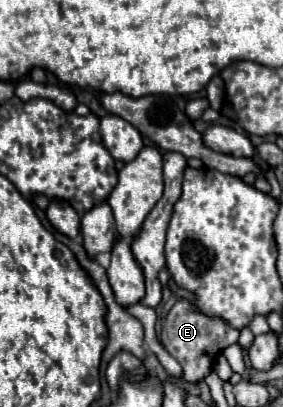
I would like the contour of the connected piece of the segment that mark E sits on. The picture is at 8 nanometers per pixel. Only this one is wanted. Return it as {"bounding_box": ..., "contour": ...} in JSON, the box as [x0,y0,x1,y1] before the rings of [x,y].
{"bounding_box":[160,302,238,384],"contour":[[[176,302],[170,316],[172,318],[164,320],[164,326],[160,332],[160,342],[168,350],[168,354],[180,362],[186,382],[200,384],[204,380],[204,376],[208,376],[208,372],[212,372],[212,366],[214,366],[216,358],[222,354],[222,350],[226,346],[238,342],[238,330],[234,330],[230,326],[226,328],[226,324],[220,318],[210,318],[200,312],[194,312],[192,302]]]}

